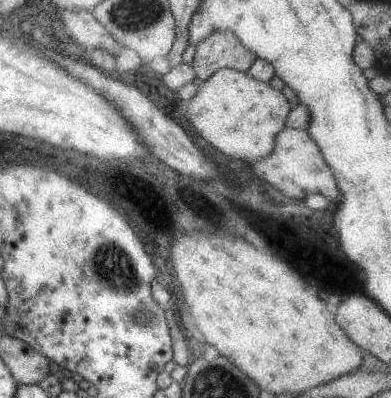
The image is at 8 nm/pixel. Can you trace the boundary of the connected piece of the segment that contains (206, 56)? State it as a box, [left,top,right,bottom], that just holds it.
[190,30,257,84]

